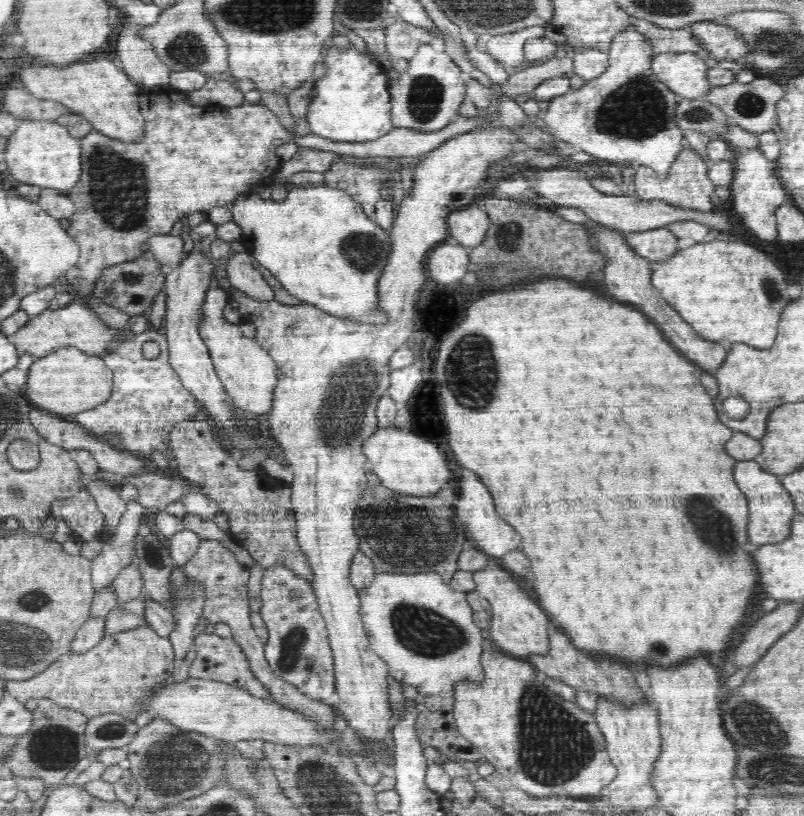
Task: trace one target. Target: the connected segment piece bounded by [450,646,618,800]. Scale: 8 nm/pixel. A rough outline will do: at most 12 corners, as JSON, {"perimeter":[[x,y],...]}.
{"perimeter":[[493,646],[460,734],[530,796],[600,798],[595,715]]}

